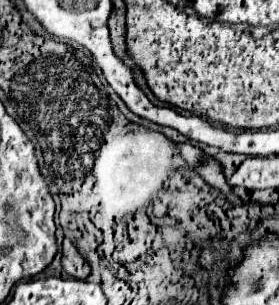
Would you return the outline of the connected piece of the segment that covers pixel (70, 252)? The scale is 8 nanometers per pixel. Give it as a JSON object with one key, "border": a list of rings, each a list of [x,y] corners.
{"border":[[[68,239],[62,241],[62,259],[60,259],[60,263],[62,263],[62,269],[76,279],[86,279],[88,273],[90,273],[88,263],[80,257],[78,249]]]}

